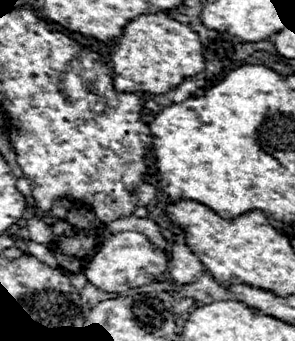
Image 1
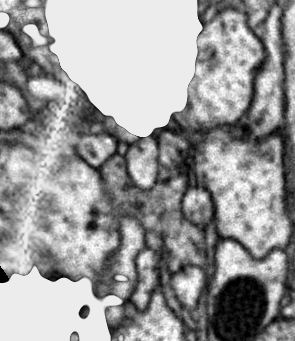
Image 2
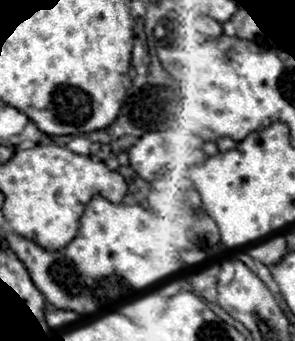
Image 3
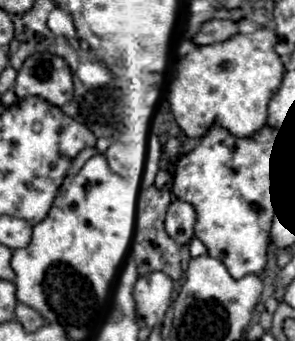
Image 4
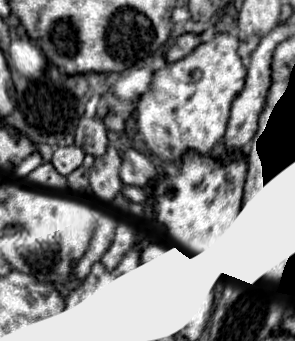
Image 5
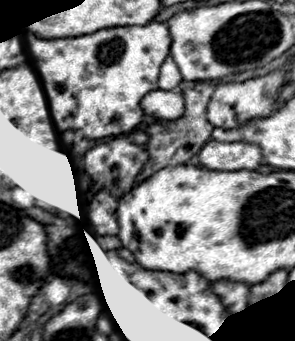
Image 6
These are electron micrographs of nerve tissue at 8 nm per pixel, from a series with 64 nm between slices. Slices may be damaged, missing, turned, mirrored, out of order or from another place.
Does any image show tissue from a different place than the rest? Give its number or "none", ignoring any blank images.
1

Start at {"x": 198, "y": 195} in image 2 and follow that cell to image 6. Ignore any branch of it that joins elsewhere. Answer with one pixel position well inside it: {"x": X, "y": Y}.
{"x": 163, "y": 103}

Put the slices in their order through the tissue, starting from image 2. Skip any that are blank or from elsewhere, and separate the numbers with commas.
2, 5, 4, 6, 3

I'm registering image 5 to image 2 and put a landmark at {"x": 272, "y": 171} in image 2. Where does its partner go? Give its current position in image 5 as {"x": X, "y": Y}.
{"x": 233, "y": 202}

